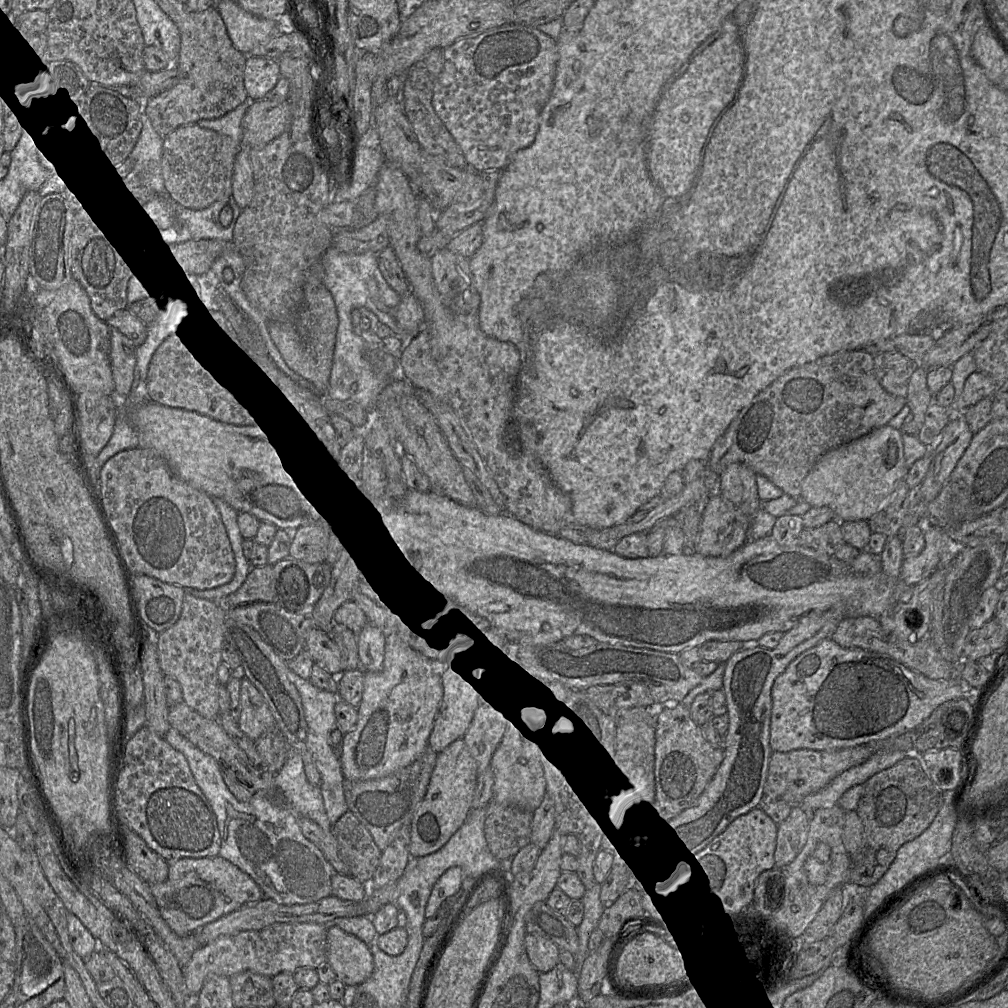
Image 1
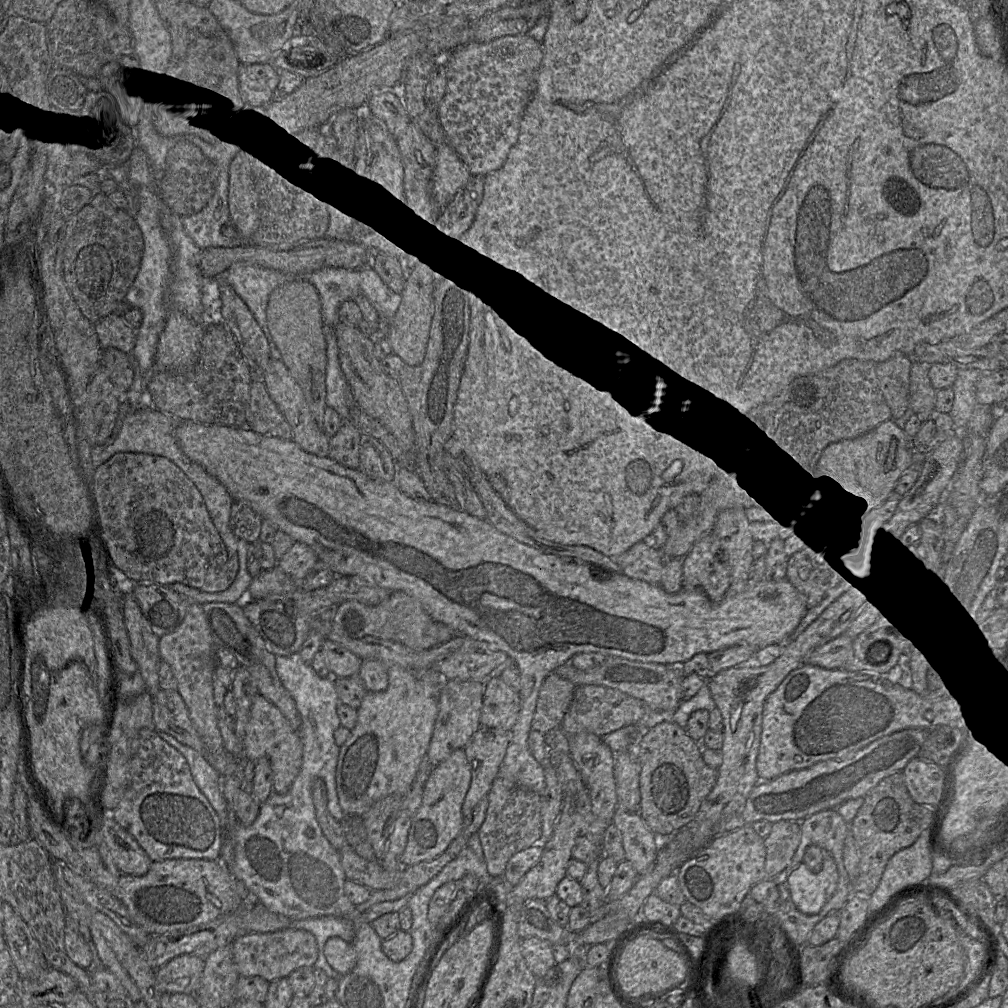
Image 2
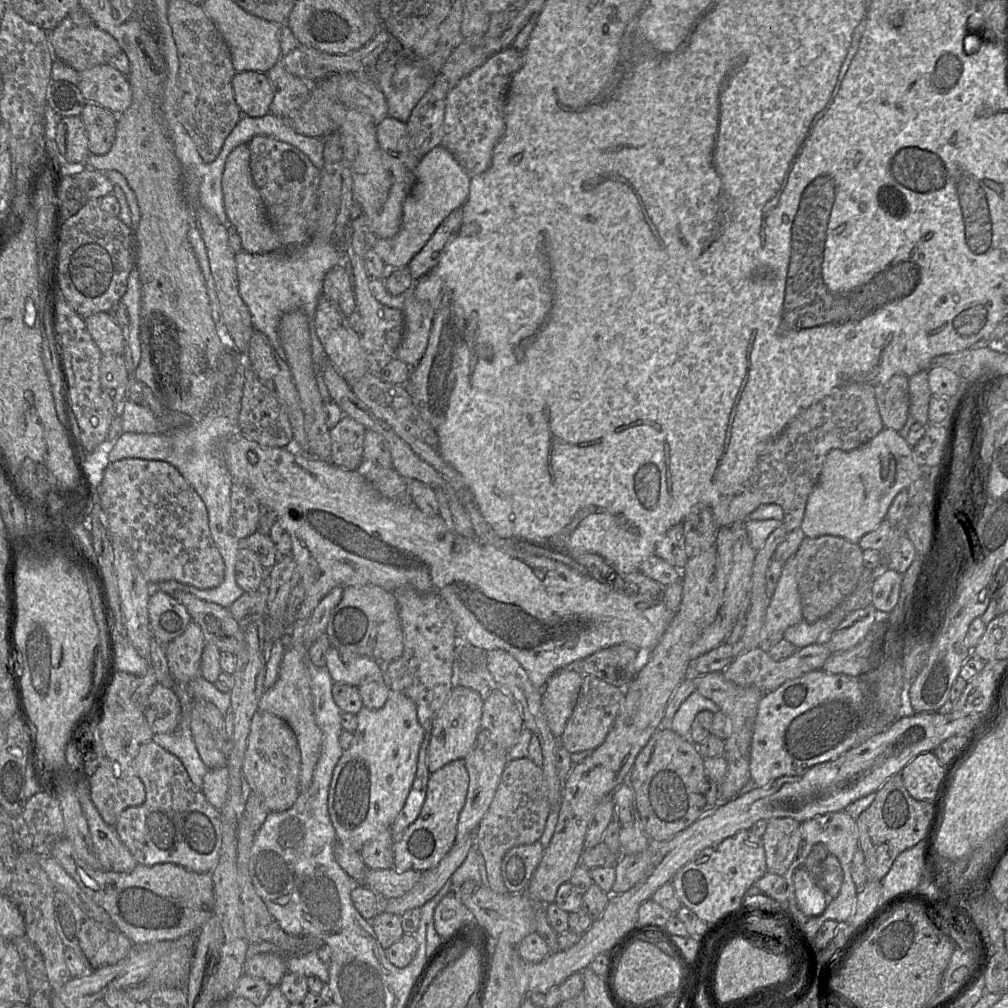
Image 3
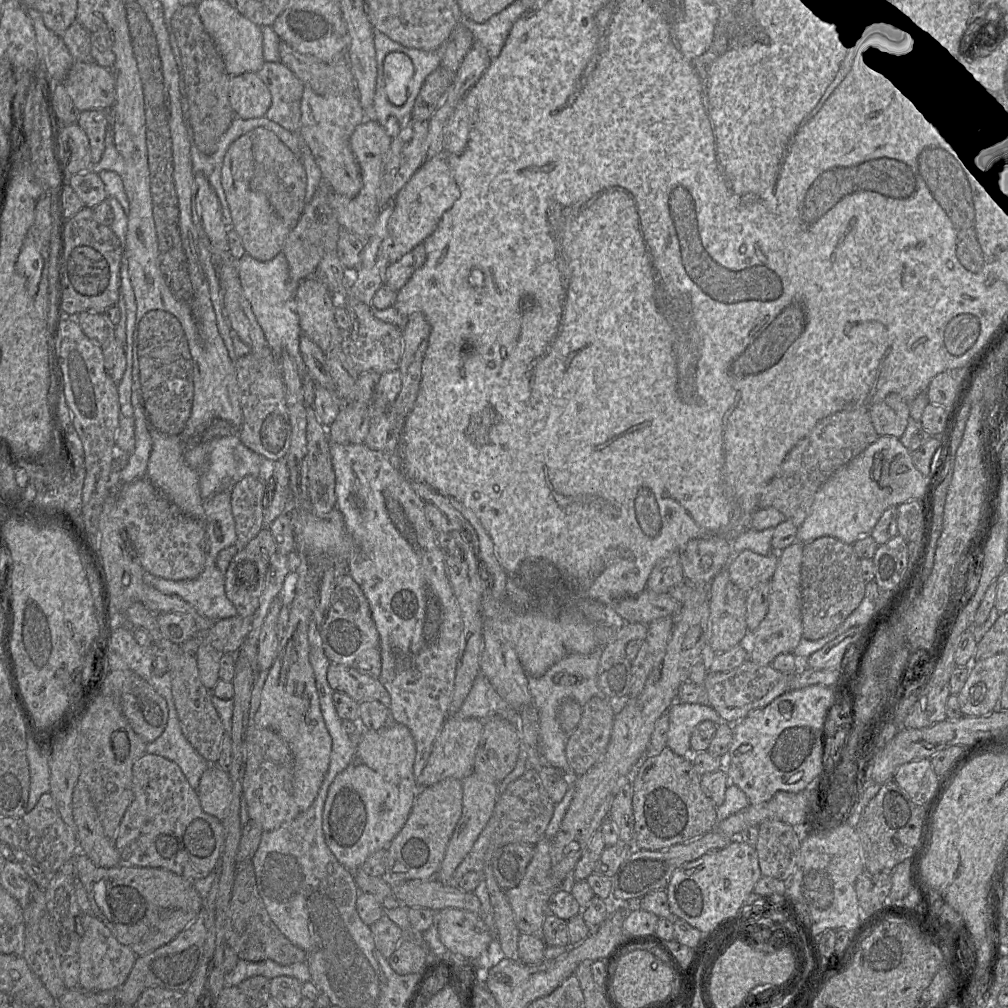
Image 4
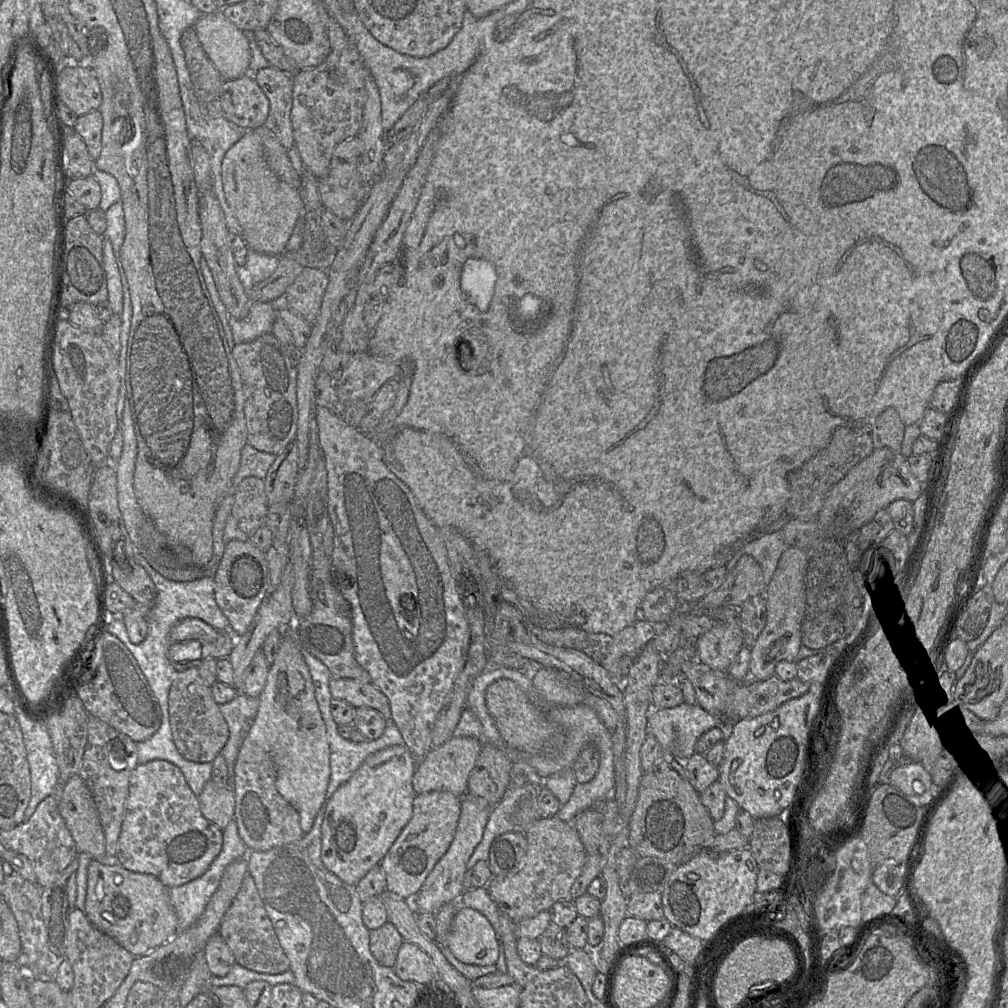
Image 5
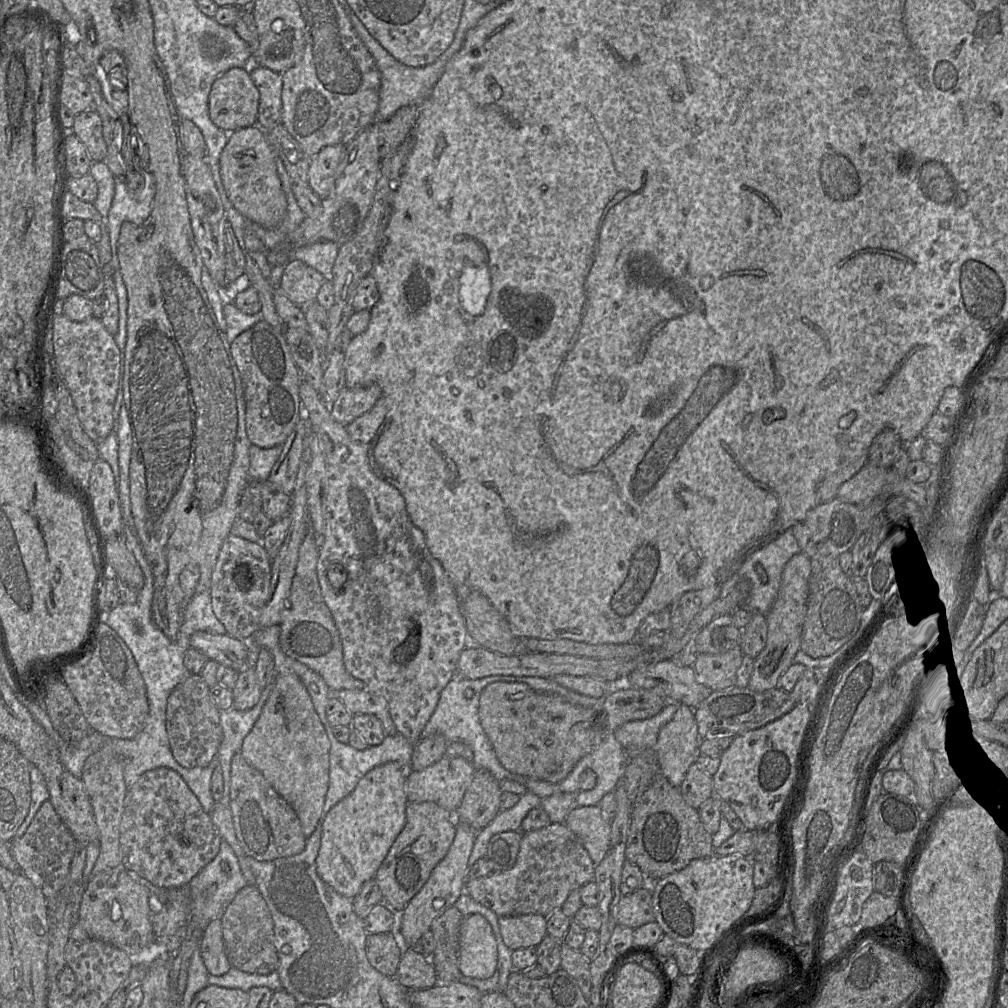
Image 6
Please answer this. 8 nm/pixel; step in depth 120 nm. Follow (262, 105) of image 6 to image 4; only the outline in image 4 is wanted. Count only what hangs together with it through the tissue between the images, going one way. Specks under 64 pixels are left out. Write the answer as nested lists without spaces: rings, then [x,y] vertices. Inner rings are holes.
[[[264,62],[257,75],[272,96],[266,117],[283,128],[298,133],[305,85],[282,62]]]

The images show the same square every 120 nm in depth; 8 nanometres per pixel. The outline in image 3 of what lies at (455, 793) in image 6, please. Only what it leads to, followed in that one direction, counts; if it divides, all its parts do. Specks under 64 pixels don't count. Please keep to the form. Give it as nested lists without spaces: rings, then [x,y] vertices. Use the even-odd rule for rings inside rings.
[[[454,685],[434,720],[427,750],[427,766],[430,773],[439,770],[451,761],[464,759],[476,746],[482,721],[484,699],[485,697],[476,690]]]

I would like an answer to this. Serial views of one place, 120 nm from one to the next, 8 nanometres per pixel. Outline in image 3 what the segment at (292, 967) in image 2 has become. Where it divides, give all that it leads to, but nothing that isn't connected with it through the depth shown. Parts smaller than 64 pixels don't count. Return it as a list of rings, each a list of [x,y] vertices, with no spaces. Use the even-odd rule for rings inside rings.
[[[261,953],[246,959],[243,972],[245,975],[262,978],[273,987],[280,984],[288,969],[286,961],[281,956]]]

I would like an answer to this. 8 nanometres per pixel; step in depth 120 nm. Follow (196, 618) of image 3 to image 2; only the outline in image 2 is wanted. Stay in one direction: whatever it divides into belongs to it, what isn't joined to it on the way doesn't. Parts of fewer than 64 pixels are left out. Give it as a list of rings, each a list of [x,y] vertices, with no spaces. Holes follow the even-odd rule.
[[[224,602],[205,603],[201,606],[216,648],[225,647],[233,653],[239,665],[245,667],[256,681],[259,693],[275,705],[291,728],[298,732],[302,724],[302,718],[294,698],[279,679],[276,671],[276,656],[266,648],[262,638],[245,617],[242,607],[237,603]]]

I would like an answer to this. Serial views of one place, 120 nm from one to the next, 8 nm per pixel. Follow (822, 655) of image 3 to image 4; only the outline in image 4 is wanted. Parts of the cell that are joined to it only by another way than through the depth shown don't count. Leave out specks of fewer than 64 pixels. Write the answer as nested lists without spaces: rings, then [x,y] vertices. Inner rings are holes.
[[[748,658],[729,672],[708,671],[703,686],[708,694],[708,705],[716,711],[723,722],[735,724],[749,712],[764,708],[788,691],[792,675],[775,670],[771,665],[757,665]]]

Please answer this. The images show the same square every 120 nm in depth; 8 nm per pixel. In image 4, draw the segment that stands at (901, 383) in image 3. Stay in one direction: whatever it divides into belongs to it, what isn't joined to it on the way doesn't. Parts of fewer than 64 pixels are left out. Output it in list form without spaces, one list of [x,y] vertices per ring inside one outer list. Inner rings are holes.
[[[890,393],[869,406],[869,415],[878,436],[903,435],[910,418],[909,403],[899,394]]]

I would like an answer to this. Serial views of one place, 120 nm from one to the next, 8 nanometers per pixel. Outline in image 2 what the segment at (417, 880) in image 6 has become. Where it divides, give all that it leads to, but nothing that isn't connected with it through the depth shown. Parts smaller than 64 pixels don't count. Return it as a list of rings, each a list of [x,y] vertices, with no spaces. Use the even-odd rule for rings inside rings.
[[[459,748],[431,771],[424,786],[422,804],[418,809],[408,834],[400,862],[408,867],[440,856],[460,833],[464,817],[462,805],[472,779],[471,765],[465,749]]]

